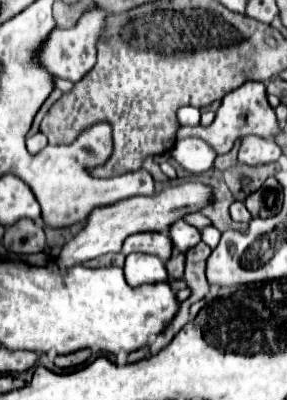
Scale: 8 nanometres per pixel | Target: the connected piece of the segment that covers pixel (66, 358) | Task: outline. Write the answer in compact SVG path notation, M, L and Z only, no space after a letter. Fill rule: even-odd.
M79 349L79 351L75 351L75 353L57 355L57 357L55 357L55 365L57 365L57 367L61 367L61 369L79 367L79 365L83 365L89 357L91 357L91 349Z

